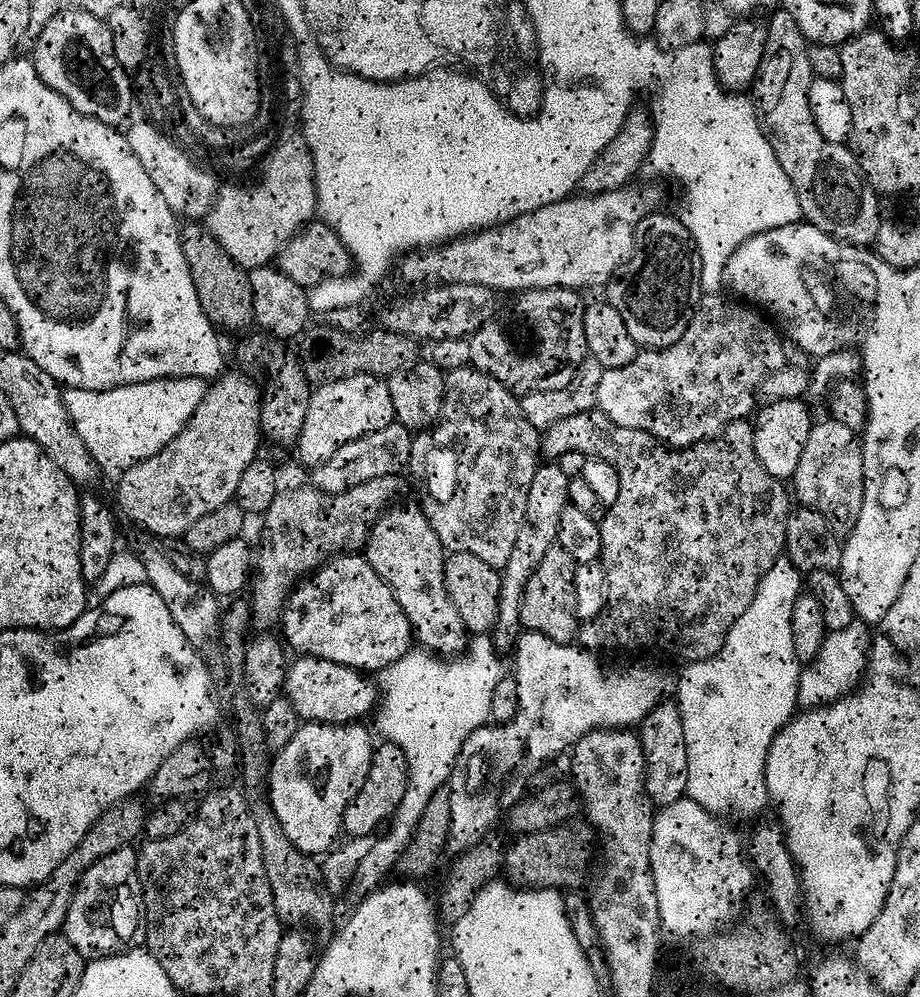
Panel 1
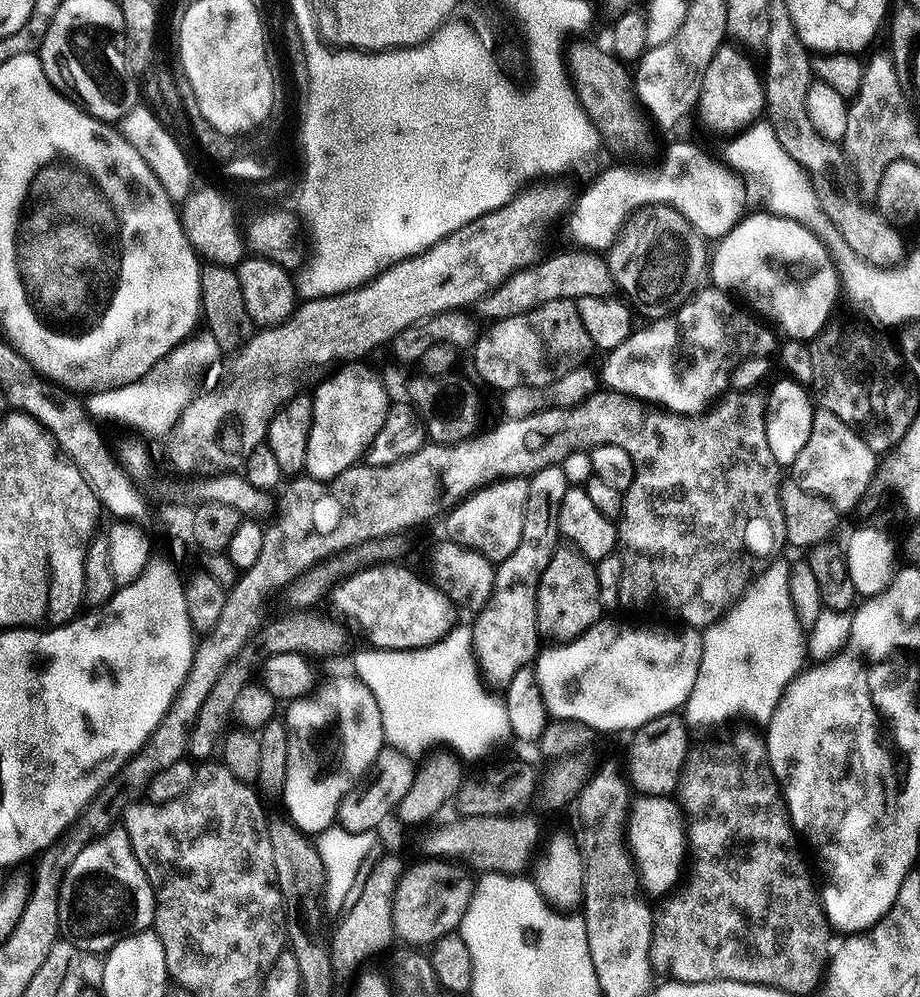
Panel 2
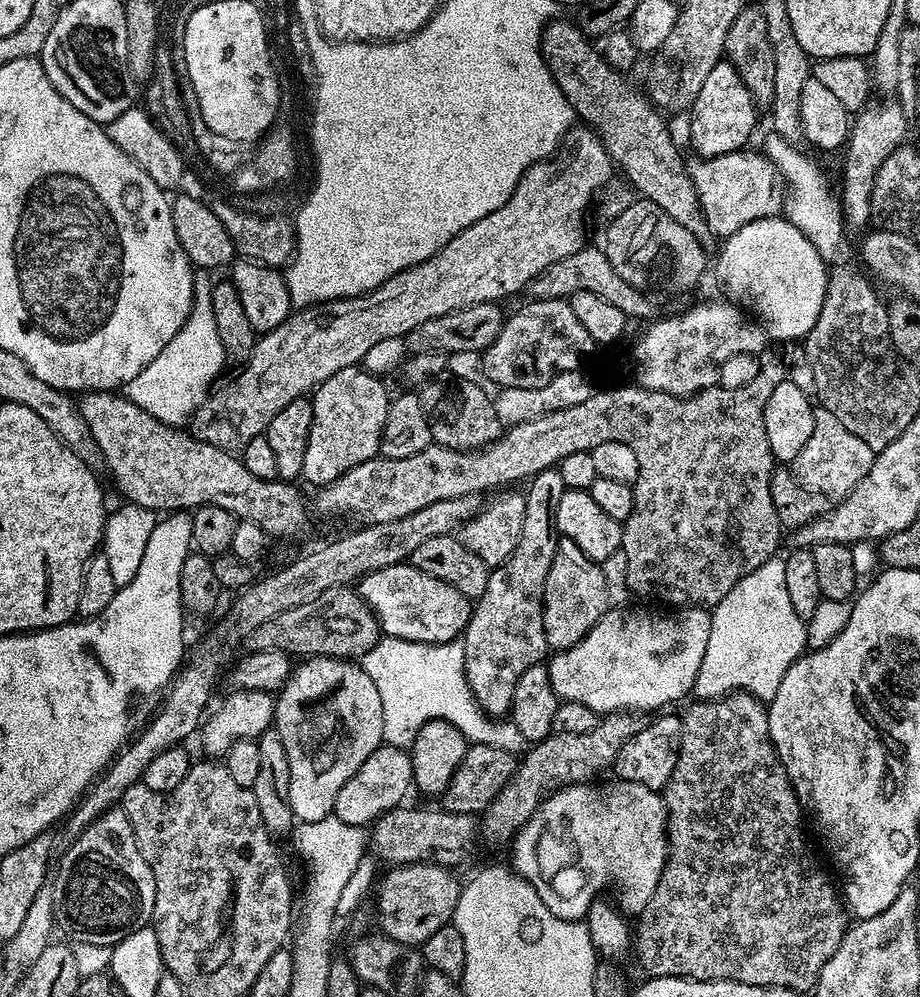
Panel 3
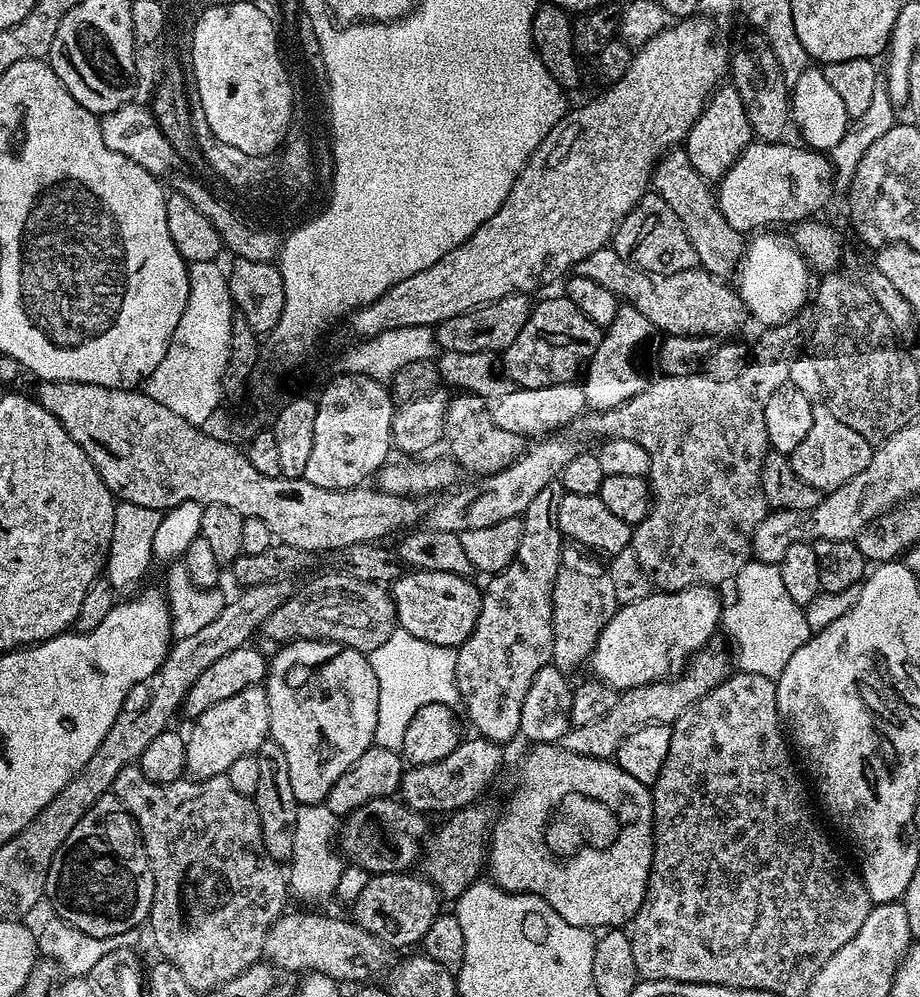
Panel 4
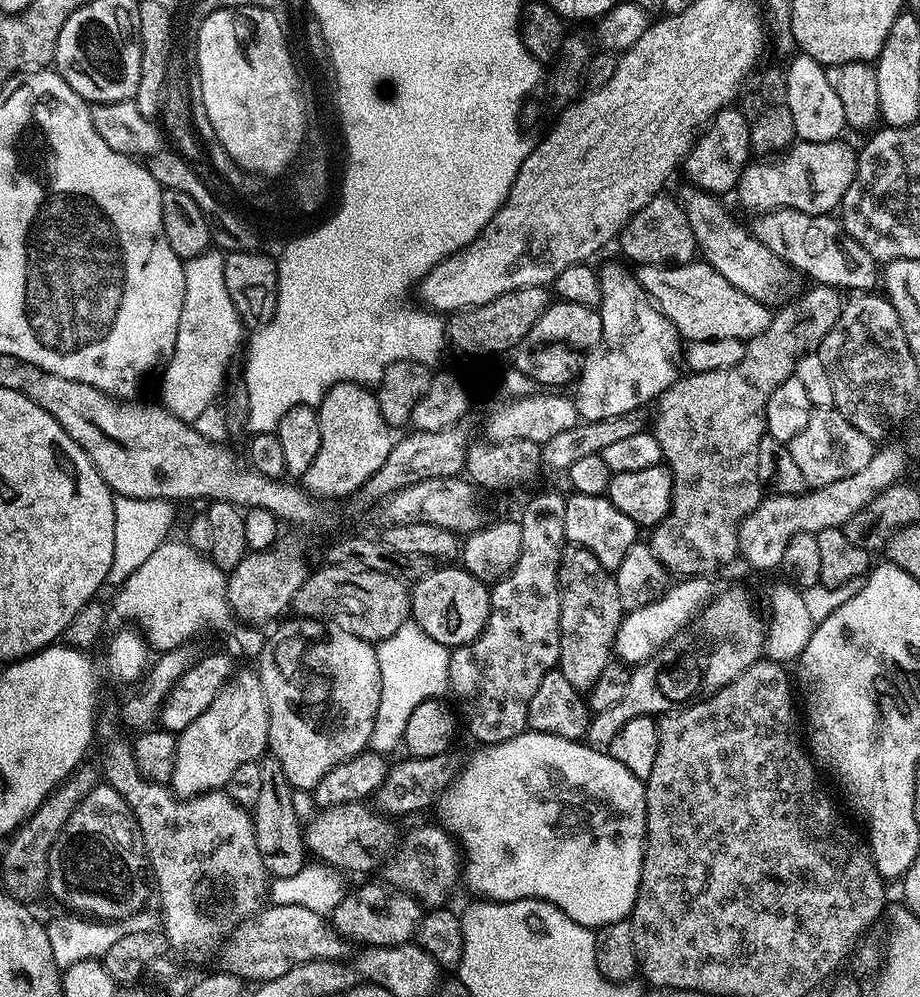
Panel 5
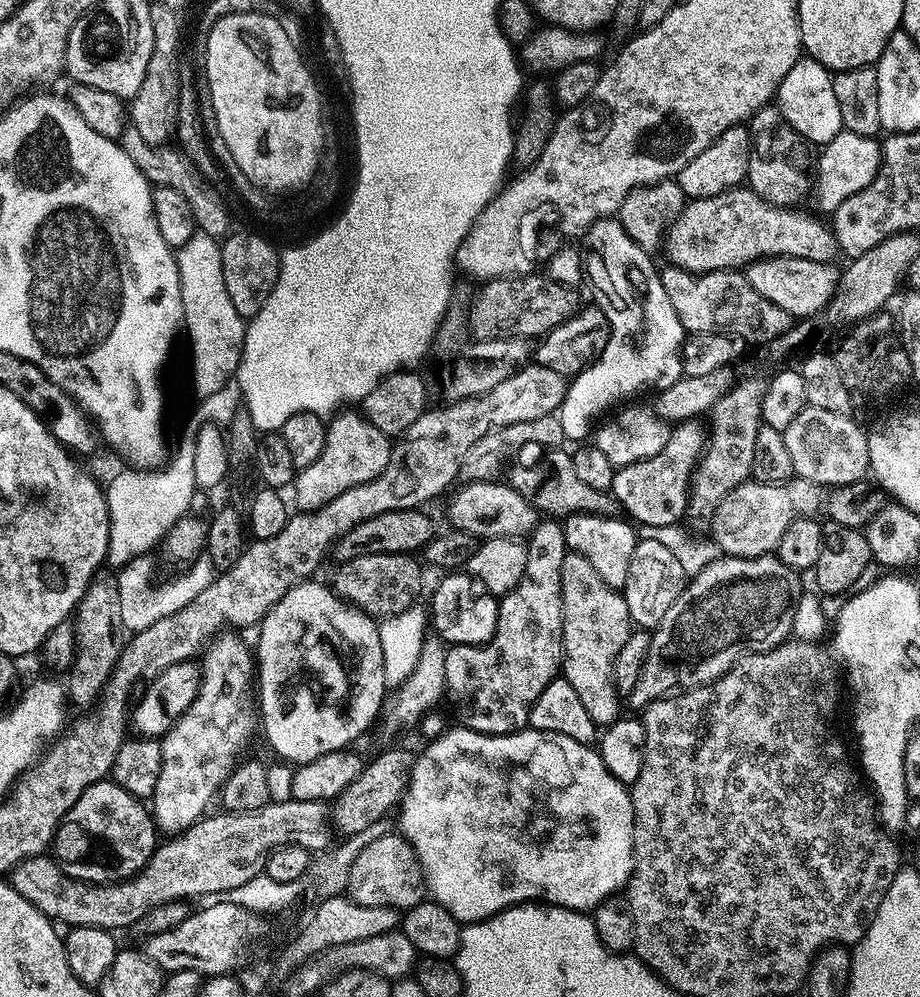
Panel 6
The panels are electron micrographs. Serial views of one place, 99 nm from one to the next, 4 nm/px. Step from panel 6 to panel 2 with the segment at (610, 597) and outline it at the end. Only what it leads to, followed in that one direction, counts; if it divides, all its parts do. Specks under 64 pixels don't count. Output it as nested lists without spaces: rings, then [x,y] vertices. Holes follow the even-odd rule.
[[[571,546],[557,547],[554,558],[550,558],[550,566],[542,570],[538,590],[536,591],[536,626],[541,637],[549,636],[552,642],[577,640],[591,624],[601,619],[602,605],[598,599],[598,585],[593,561],[584,557],[581,552]]]

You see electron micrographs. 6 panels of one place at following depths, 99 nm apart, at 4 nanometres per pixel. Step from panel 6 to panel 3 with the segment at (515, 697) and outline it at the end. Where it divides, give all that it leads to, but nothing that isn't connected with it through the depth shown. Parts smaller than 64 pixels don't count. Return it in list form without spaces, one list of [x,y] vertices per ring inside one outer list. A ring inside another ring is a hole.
[[[556,466],[543,468],[537,476],[531,477],[529,484],[532,485],[524,496],[526,518],[522,518],[522,534],[518,538],[518,546],[514,546],[514,554],[510,554],[506,562],[502,562],[489,571],[486,590],[475,601],[472,614],[468,618],[468,626],[462,633],[464,673],[472,696],[480,707],[480,711],[485,716],[493,718],[504,718],[511,713],[518,678],[522,678],[522,674],[526,674],[530,666],[541,663],[545,659],[544,652],[549,651],[544,633],[544,606],[541,600],[546,586],[546,574],[550,574],[554,554],[558,551],[558,543],[556,544],[558,533],[554,513],[558,510],[558,502],[562,502],[562,494],[566,489],[560,469]]]

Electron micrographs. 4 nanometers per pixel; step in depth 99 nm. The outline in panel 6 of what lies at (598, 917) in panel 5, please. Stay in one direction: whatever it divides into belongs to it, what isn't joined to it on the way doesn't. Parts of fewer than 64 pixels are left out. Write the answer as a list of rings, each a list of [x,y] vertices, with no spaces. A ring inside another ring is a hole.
[[[463,726],[455,727],[449,727],[440,737],[424,744],[426,745],[424,753],[419,753],[416,756],[416,765],[412,768],[412,778],[408,783],[408,790],[398,808],[398,813],[400,812],[399,831],[408,840],[412,848],[415,849],[416,855],[420,859],[420,865],[424,867],[424,879],[431,899],[437,900],[442,906],[446,906],[446,910],[450,910],[450,914],[454,914],[456,920],[461,922],[475,922],[478,920],[487,920],[488,917],[497,915],[506,908],[514,908],[518,904],[540,901],[546,904],[554,904],[557,908],[569,908],[575,912],[587,913],[589,910],[594,910],[599,904],[603,904],[605,900],[615,897],[619,893],[616,891],[619,888],[621,891],[627,885],[628,879],[632,877],[632,861],[634,859],[634,806],[632,805],[632,793],[621,780],[614,778],[614,774],[610,774],[610,770],[606,770],[600,753],[595,747],[587,744],[579,744],[578,742],[574,742],[574,738],[566,738],[562,734],[554,734],[553,732],[521,730],[519,732],[509,732],[507,736],[487,736],[484,732],[475,732],[472,728]]]

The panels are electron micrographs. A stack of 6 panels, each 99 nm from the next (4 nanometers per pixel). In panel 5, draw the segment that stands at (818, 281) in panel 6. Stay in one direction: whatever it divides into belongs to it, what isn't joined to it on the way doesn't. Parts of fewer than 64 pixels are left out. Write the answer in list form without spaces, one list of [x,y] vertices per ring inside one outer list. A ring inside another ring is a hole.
[[[684,186],[684,189],[678,192],[678,199],[680,205],[684,207],[686,218],[690,222],[690,230],[696,239],[696,246],[703,263],[718,270],[718,274],[722,274],[722,278],[726,278],[726,282],[730,282],[730,286],[738,286],[738,290],[742,290],[742,294],[750,294],[750,298],[754,298],[758,302],[769,306],[780,306],[793,299],[794,293],[792,291],[799,286],[801,280],[796,269],[785,264],[782,258],[778,258],[778,254],[774,254],[774,250],[770,250],[763,242],[756,239],[745,225],[743,228],[716,201],[719,199],[713,193],[703,192],[702,189],[695,186]]]

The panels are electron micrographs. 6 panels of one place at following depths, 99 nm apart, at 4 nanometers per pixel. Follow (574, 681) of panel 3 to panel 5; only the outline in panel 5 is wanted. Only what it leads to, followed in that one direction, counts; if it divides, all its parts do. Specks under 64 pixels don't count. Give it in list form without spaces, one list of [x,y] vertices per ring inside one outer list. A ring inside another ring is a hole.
[[[693,576],[673,583],[662,598],[641,608],[631,609],[616,635],[615,655],[629,666],[643,664],[659,648],[664,647],[681,628],[698,612],[701,606],[713,595],[711,579]]]

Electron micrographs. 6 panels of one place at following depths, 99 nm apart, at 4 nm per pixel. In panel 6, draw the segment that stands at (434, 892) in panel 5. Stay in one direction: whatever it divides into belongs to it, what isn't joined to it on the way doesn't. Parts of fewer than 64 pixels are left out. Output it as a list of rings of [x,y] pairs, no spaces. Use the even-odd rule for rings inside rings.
[[[403,834],[376,836],[367,841],[350,868],[347,895],[362,906],[390,906],[407,910],[426,899],[424,867]]]

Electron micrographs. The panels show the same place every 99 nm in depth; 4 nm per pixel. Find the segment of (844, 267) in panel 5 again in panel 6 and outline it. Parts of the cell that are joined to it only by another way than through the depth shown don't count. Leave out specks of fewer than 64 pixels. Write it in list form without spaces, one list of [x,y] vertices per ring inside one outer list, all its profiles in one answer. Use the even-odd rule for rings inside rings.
[[[747,186],[714,194],[714,198],[688,200],[679,219],[669,229],[666,242],[668,256],[672,259],[669,261],[687,272],[698,273],[740,270],[754,260],[770,256],[793,256],[832,264],[838,249],[831,227],[798,209],[766,202]]]

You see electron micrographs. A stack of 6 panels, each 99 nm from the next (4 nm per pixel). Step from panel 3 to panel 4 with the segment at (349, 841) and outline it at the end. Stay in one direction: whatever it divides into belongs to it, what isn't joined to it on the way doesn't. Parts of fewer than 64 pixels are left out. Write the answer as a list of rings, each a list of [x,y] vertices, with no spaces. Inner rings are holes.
[[[301,804],[298,818],[300,820],[295,823],[294,850],[288,868],[289,889],[306,900],[330,898],[336,891],[344,869],[343,857],[334,851],[333,842],[340,824],[339,819],[324,804]]]

